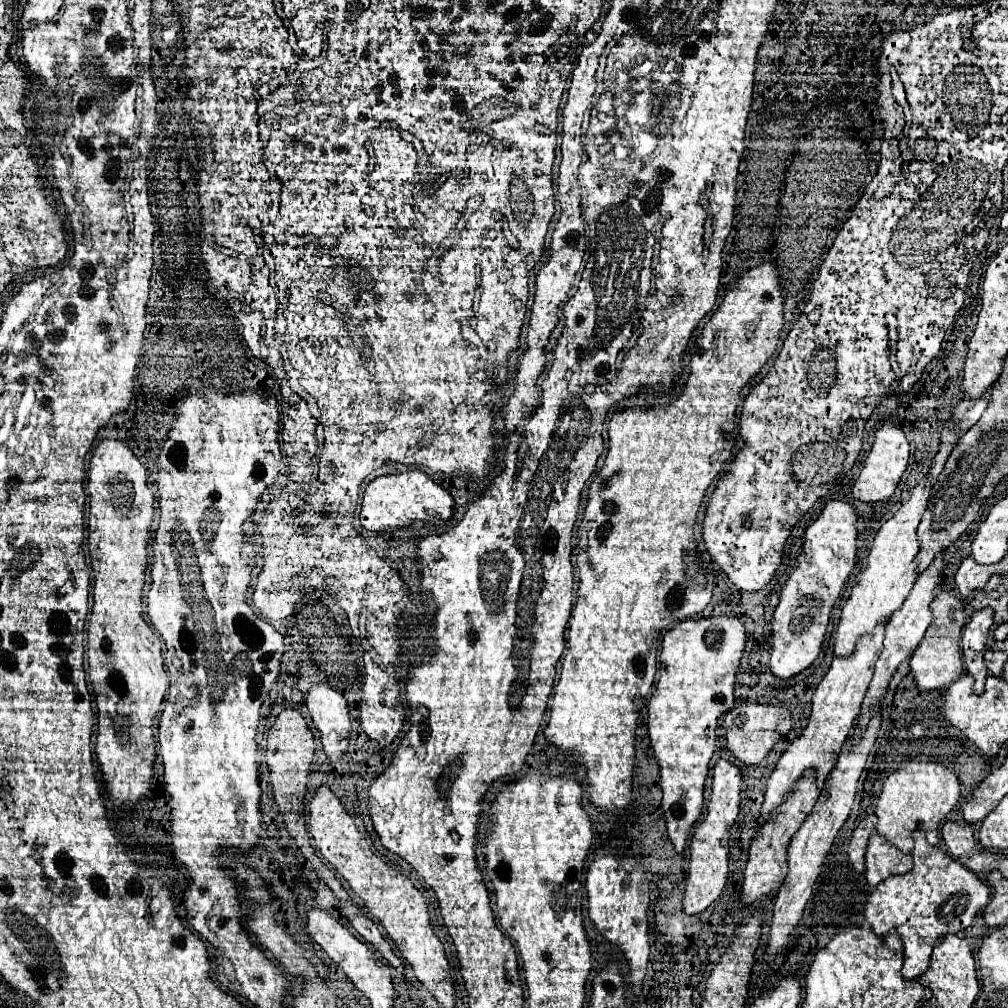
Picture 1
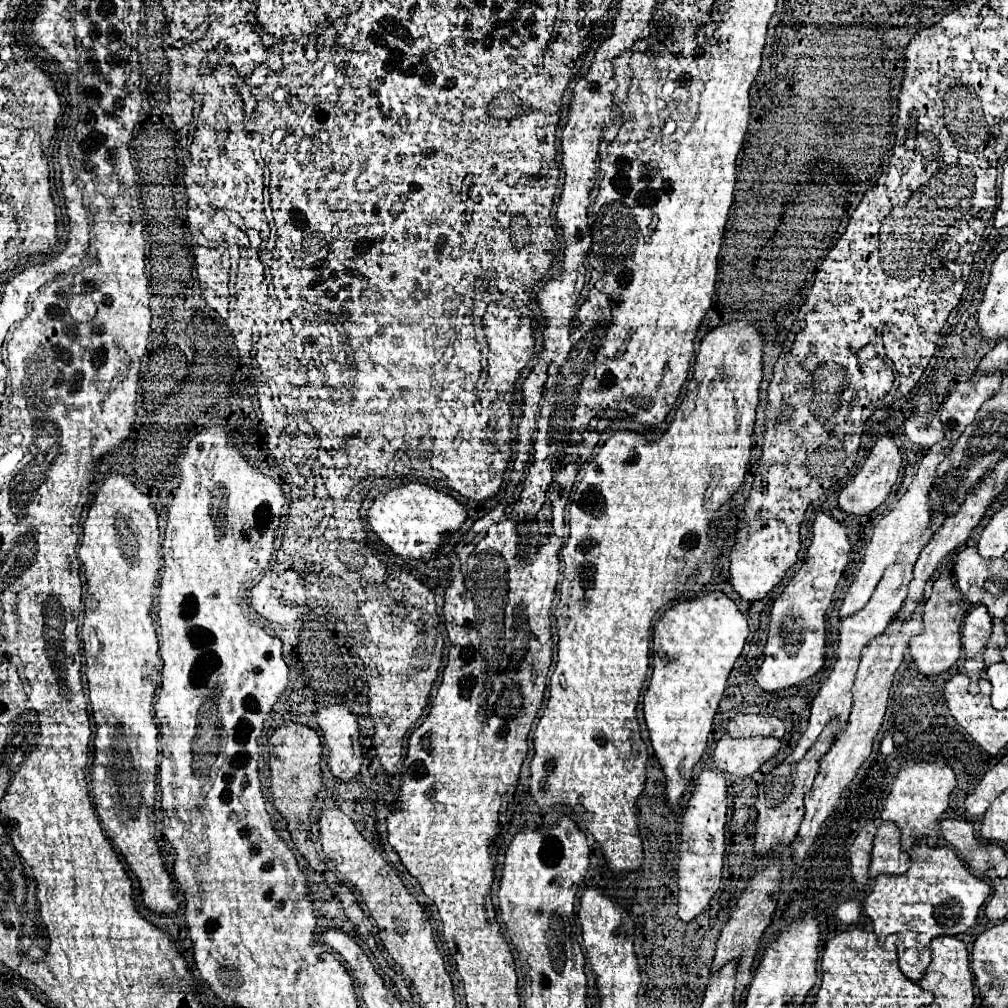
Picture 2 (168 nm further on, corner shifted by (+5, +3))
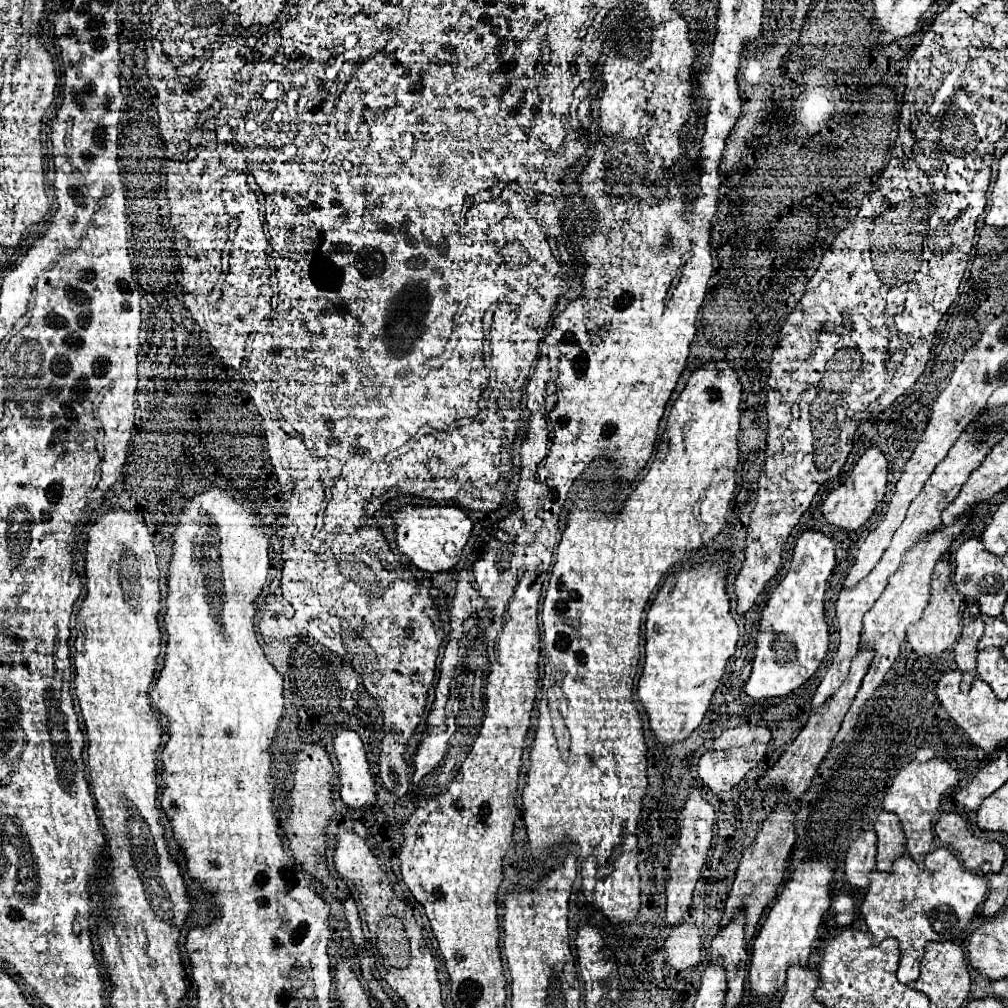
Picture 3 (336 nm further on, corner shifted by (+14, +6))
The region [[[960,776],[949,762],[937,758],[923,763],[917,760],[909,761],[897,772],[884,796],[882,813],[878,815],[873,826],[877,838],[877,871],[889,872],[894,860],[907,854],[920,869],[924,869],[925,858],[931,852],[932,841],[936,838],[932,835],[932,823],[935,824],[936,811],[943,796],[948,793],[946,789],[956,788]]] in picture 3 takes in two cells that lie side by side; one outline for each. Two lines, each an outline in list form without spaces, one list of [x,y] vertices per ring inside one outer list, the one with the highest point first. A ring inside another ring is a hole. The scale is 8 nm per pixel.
[[[937,758],[923,763],[917,760],[909,761],[903,769],[897,772],[891,787],[884,796],[883,810],[898,815],[907,839],[907,854],[920,869],[924,869],[925,858],[931,852],[932,841],[936,838],[932,835],[932,823],[935,824],[936,811],[939,809],[943,796],[948,793],[946,789],[956,788],[960,776],[959,772],[949,765],[949,762]]]
[[[882,810],[873,830],[877,838],[877,871],[889,872],[895,859],[907,855],[906,835],[896,813]]]

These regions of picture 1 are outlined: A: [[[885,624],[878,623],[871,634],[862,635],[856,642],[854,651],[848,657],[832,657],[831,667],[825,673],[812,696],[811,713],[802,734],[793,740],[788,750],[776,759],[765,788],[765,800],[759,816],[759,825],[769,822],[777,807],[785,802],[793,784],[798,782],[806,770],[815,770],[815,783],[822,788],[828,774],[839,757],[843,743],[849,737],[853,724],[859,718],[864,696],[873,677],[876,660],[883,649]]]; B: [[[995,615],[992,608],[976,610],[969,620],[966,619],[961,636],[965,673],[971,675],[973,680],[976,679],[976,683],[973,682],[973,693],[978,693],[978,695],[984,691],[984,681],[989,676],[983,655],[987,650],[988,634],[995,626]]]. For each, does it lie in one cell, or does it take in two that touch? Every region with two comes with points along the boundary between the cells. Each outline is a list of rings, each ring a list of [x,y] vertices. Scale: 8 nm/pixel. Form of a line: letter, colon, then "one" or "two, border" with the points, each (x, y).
A: one
B: one

